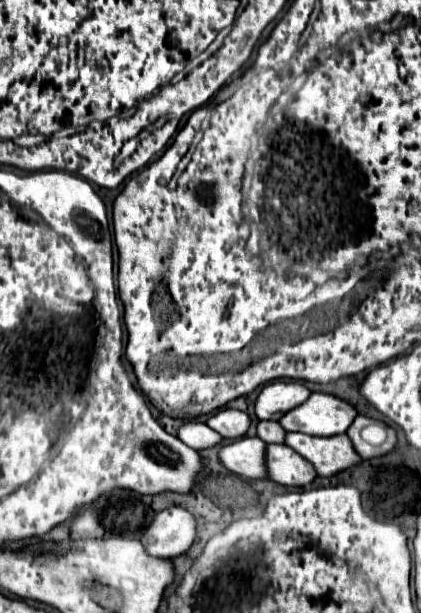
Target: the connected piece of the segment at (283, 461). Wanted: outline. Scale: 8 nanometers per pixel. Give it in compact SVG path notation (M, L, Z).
M267 444L265 466L269 480L283 486L307 486L317 476L311 464L285 444Z

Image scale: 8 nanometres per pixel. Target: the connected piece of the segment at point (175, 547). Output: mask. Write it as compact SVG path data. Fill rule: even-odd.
M167 508L151 520L139 542L153 558L175 558L189 550L195 540L195 520L183 508Z

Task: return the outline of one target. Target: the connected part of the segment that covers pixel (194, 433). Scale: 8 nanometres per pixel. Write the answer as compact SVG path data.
M191 420L191 422L185 422L179 430L177 430L177 438L183 440L189 448L193 450L203 450L203 448L211 448L215 444L219 444L223 438L211 430L205 422L199 422L199 420Z

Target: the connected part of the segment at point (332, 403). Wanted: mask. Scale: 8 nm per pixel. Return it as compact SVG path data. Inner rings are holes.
M313 392L303 404L289 410L279 420L279 424L287 432L303 432L311 436L335 436L343 434L355 416L357 416L355 408L345 400L323 392Z

